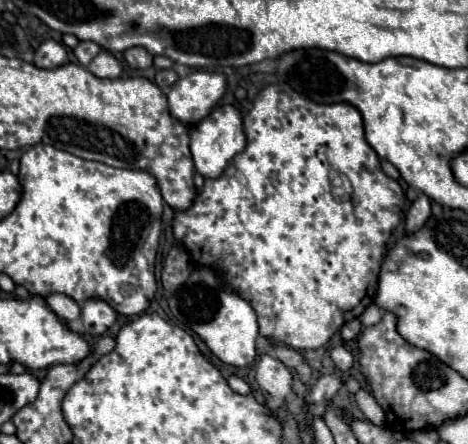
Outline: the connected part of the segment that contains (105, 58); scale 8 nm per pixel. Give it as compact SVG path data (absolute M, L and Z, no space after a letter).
M101 51L89 65L87 69L91 73L95 73L97 77L107 77L107 79L117 79L123 73L123 65L117 57L113 57L113 53Z

